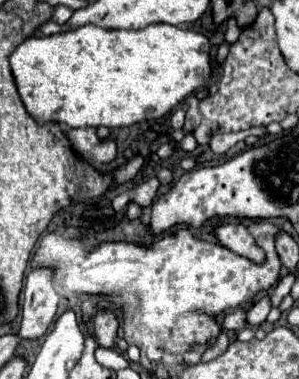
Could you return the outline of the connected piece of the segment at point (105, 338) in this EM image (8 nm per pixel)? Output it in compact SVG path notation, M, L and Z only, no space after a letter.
M100 310L94 316L94 338L100 348L114 348L118 336L118 316L112 310Z

